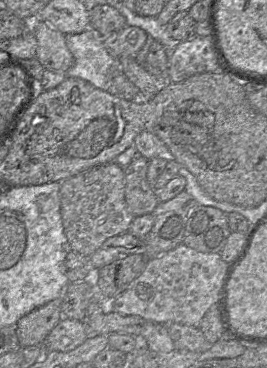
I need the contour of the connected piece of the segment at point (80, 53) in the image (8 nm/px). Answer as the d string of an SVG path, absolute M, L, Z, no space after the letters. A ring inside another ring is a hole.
M90 28L66 35L67 47L74 57L74 63L66 74L108 92L113 73L119 68L118 60L104 46L103 38Z

